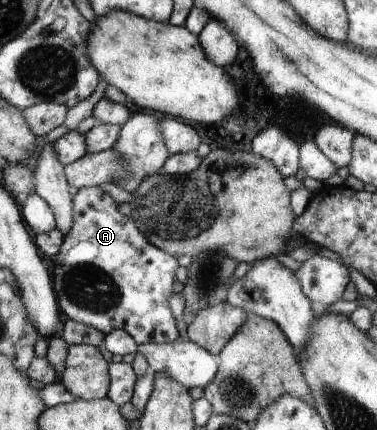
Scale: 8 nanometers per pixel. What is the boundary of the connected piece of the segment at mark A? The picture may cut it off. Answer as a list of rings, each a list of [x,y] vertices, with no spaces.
[[[99,186],[82,187],[78,189],[75,196],[72,197],[71,203],[73,203],[73,227],[71,231],[64,235],[63,243],[59,251],[54,256],[52,262],[53,266],[53,281],[55,282],[55,290],[57,297],[60,298],[61,313],[65,313],[65,317],[70,320],[89,325],[101,331],[103,335],[111,333],[115,329],[126,330],[133,336],[135,343],[141,345],[143,343],[157,343],[166,344],[175,341],[176,337],[179,337],[179,331],[177,331],[177,323],[175,323],[175,315],[169,307],[169,297],[173,295],[173,289],[175,289],[175,283],[179,283],[177,280],[177,269],[179,269],[179,263],[177,259],[173,257],[173,254],[159,249],[156,245],[153,245],[144,232],[131,218],[128,218],[118,210],[118,204],[109,194]]]

